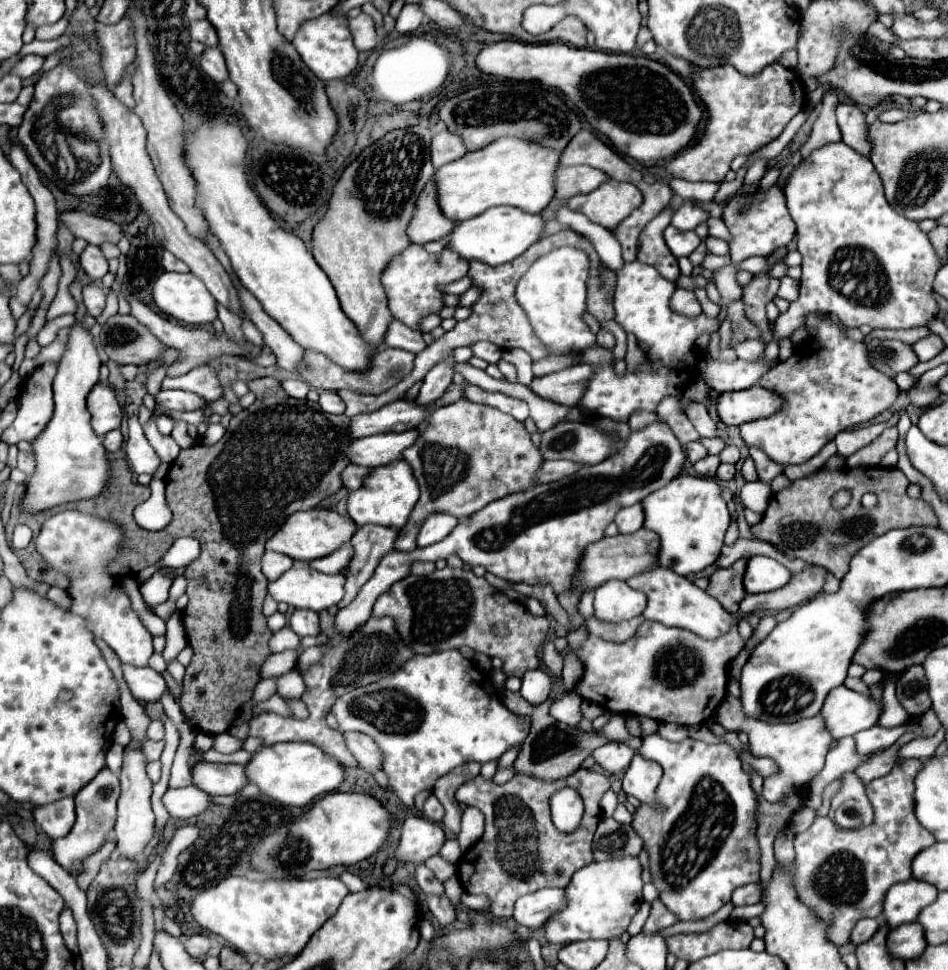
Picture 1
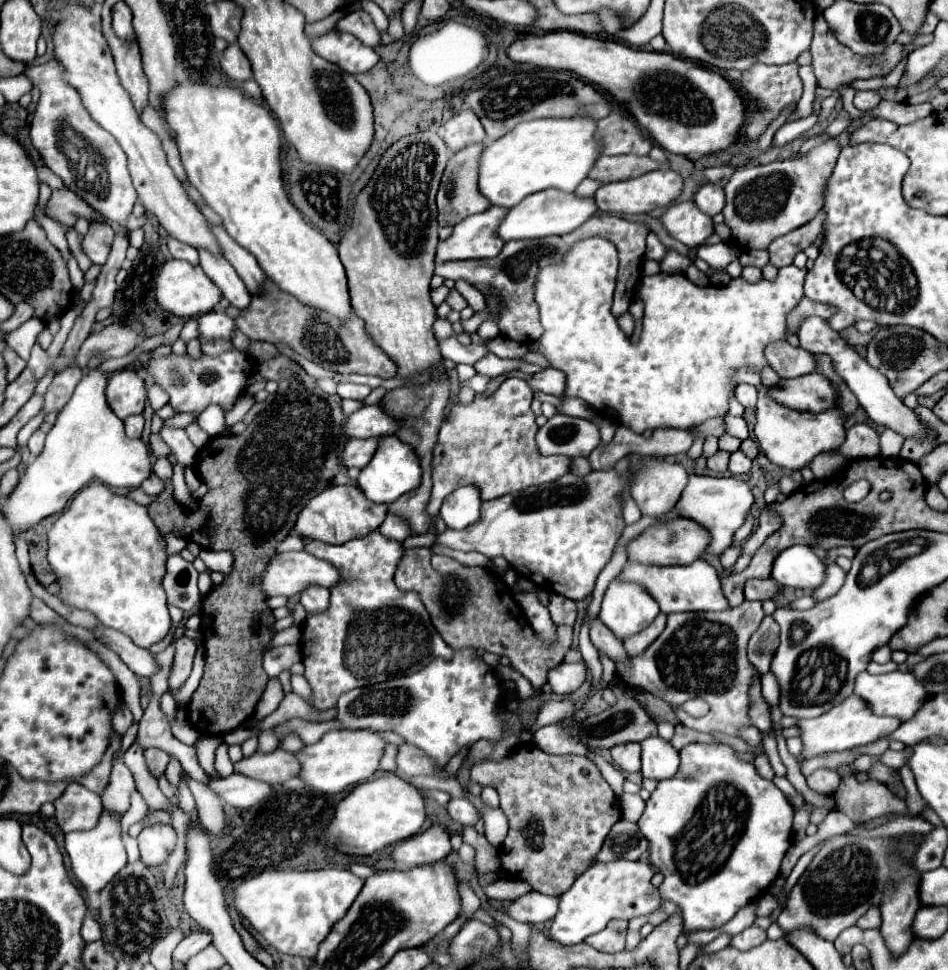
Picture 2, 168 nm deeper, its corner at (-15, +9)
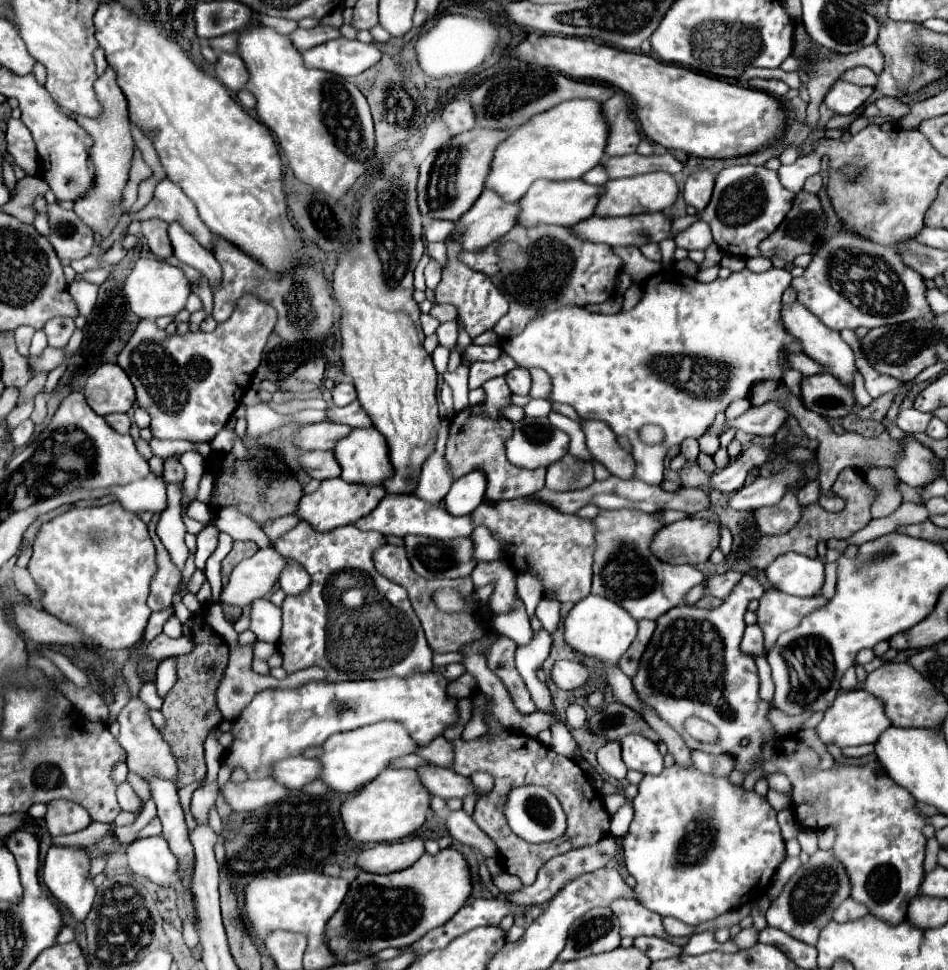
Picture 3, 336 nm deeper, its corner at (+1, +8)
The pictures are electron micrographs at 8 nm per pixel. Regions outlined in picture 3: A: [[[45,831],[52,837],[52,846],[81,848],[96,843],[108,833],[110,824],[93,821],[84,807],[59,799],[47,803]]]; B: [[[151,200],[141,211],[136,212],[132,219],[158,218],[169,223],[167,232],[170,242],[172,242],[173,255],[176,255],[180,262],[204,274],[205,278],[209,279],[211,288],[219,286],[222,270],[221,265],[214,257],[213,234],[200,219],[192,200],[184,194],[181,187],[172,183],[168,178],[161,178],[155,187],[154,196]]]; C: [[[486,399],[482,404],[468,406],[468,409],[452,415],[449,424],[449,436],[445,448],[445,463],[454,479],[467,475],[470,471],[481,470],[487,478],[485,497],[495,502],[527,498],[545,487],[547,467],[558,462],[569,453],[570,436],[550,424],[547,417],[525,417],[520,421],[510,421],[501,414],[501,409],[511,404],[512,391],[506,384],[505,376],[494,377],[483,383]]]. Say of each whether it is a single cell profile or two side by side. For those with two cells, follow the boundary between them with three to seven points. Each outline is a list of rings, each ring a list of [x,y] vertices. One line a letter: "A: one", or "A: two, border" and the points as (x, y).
A: two, border (92, 822), (82, 830), (57, 835), (52, 838)
B: two, border (169, 224), (172, 221), (176, 221), (201, 245), (213, 250)
C: two, border (511, 422), (511, 434), (504, 441), (506, 457), (516, 466), (546, 470)

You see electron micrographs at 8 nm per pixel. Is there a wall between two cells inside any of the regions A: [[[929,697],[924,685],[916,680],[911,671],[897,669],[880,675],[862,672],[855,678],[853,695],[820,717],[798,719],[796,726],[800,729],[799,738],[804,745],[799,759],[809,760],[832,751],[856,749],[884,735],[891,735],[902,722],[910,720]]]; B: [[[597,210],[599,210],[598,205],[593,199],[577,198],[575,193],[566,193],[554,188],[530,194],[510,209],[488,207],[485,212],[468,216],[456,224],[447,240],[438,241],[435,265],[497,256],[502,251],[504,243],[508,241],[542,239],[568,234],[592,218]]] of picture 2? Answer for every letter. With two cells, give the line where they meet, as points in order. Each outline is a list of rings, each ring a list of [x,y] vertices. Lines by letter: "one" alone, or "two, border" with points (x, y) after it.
A: two, border (853, 695), (855, 694), (862, 699), (874, 714), (897, 716), (902, 721)
B: two, border (507, 209), (495, 228), (495, 233), (505, 242)

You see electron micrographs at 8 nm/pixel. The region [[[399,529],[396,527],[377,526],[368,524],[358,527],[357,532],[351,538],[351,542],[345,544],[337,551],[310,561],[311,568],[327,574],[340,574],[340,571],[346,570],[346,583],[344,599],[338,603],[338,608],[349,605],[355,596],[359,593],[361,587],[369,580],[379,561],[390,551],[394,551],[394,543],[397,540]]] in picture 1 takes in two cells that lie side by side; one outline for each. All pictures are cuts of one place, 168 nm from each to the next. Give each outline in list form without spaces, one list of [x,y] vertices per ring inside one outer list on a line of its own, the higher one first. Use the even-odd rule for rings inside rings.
[[[368,524],[358,527],[351,538],[350,545],[354,547],[354,556],[346,567],[346,583],[344,599],[338,603],[338,608],[349,605],[359,593],[361,587],[369,580],[379,561],[390,551],[394,551],[399,529],[396,527]]]
[[[345,544],[337,551],[310,561],[311,568],[327,574],[340,574],[340,571],[346,570],[354,556],[353,545]]]

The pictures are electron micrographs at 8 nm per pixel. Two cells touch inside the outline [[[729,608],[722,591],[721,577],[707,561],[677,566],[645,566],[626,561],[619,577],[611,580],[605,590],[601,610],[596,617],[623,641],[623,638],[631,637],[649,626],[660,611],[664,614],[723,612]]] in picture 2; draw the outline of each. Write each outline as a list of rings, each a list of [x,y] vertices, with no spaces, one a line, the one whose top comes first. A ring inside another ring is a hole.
[[[699,560],[687,565],[645,566],[633,561],[626,561],[621,580],[639,582],[654,597],[664,614],[685,612],[723,612],[730,605],[722,591],[721,577],[714,566]]]
[[[617,577],[605,590],[601,610],[596,617],[623,641],[623,638],[649,626],[660,611],[645,586]]]

